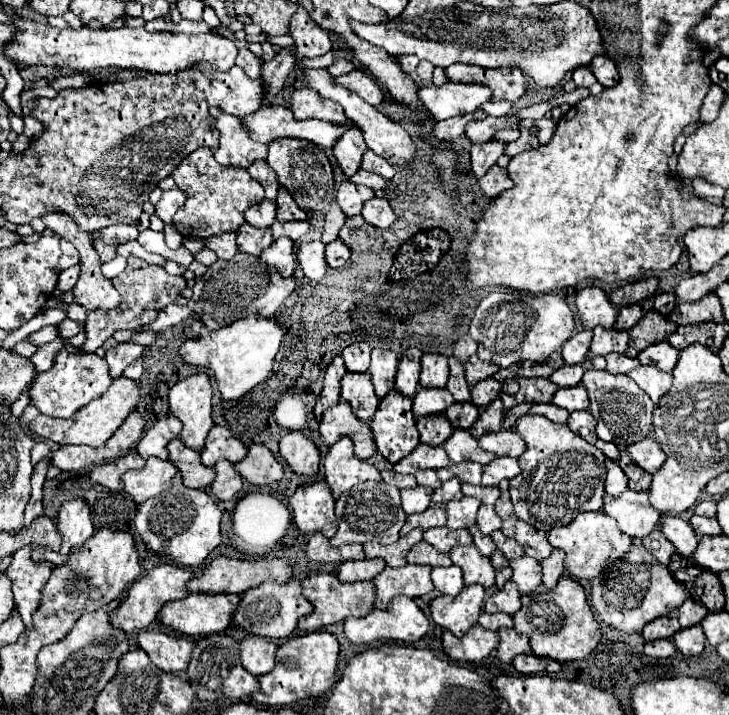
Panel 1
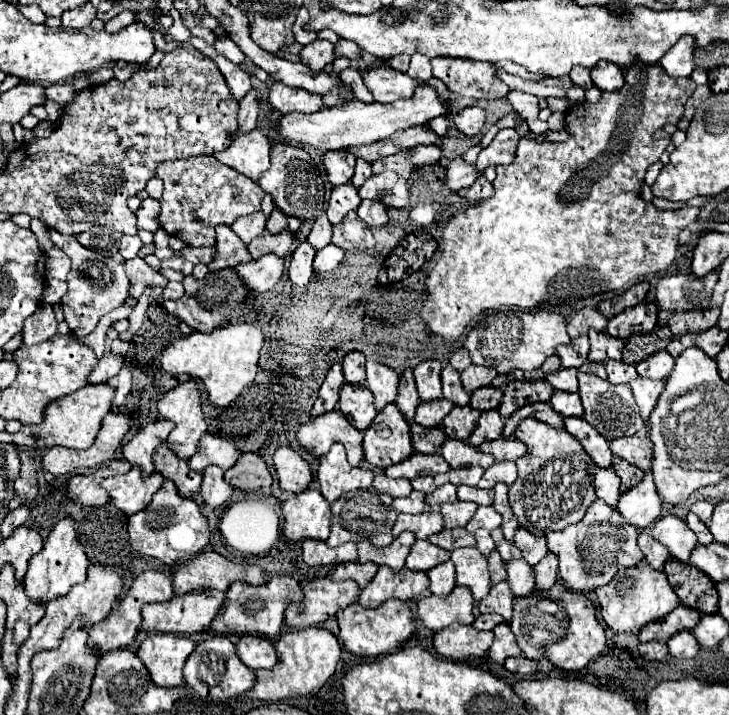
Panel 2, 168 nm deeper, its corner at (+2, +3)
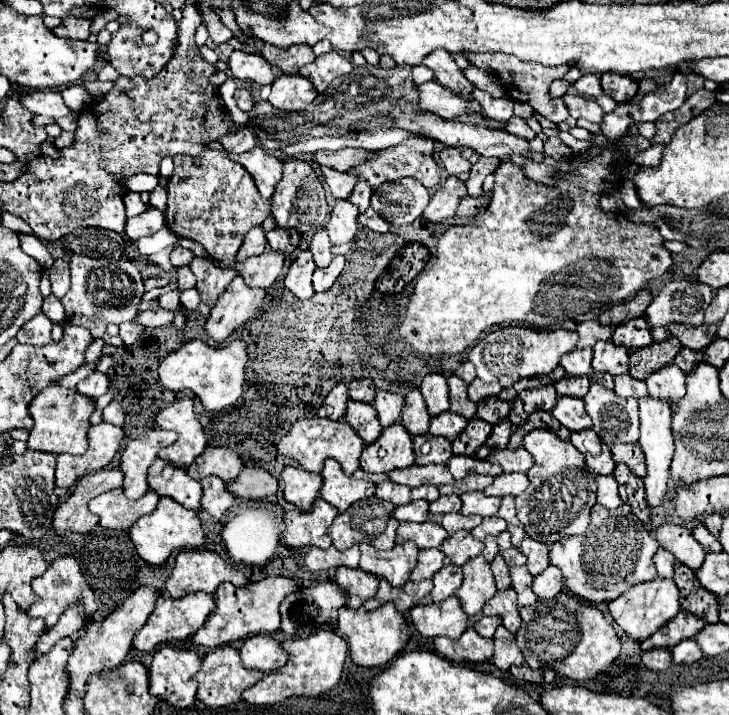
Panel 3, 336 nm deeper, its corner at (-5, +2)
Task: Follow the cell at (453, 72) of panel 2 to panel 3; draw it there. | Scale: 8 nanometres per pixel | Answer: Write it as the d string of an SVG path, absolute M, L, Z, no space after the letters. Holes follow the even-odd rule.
M444 49L432 51L428 57L424 57L422 65L432 69L434 75L436 75L436 81L440 85L444 85L446 89L454 91L456 95L464 97L474 89L474 85L464 77L464 73L458 69L458 65L450 57L450 53L444 51Z

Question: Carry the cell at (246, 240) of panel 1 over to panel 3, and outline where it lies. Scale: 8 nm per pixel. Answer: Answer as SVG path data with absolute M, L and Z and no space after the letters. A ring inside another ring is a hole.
M192 259L190 269L192 269L192 273L194 273L196 279L198 279L196 289L198 289L198 293L200 293L202 311L206 313L206 311L210 311L210 309L216 305L216 301L220 299L220 295L224 293L224 289L228 287L230 279L232 279L236 273L232 273L230 269L218 269L216 265L212 265L212 263L204 261L204 259L198 259L196 263L194 263L194 259Z

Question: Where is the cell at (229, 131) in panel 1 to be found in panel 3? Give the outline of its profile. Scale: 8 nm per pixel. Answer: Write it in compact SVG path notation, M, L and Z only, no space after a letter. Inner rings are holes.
M254 147L248 153L242 155L234 155L234 153L226 153L232 161L240 163L254 179L258 193L264 199L270 199L276 183L282 179L282 161L278 161L274 155L270 155L268 151L264 151L262 147Z

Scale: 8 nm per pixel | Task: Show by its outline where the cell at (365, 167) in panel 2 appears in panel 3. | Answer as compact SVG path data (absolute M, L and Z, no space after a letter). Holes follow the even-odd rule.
M358 181L350 193L350 203L354 203L358 207L360 213L364 213L370 207L370 195L372 191L368 189L368 185L364 185L364 181Z

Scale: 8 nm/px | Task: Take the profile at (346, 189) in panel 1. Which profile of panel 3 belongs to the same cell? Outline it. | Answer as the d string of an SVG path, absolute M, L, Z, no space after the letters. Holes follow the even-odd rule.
M348 199L336 201L336 207L330 213L330 221L326 229L328 229L332 245L350 243L358 231L358 207L350 203Z

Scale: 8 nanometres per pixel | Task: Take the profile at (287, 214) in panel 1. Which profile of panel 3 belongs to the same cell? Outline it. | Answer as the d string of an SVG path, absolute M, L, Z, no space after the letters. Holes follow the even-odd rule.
M272 229L270 233L266 233L266 239L268 239L268 245L270 245L272 251L284 253L284 255L294 253L294 249L300 243L300 235L292 233L290 229L288 231L284 231L284 229Z

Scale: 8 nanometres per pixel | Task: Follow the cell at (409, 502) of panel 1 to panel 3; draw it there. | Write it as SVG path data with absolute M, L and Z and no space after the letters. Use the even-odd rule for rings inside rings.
M410 501L404 507L396 507L392 517L396 521L416 521L424 523L428 521L428 501Z

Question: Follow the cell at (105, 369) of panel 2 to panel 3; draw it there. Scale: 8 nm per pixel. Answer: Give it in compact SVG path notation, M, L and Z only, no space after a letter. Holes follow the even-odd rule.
M92 373L86 379L82 379L76 385L78 393L90 399L98 399L100 395L104 395L108 391L108 375L106 373Z

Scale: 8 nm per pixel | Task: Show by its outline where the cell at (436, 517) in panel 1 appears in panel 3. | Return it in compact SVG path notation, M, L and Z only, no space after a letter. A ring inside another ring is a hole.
M400 523L398 527L398 543L404 541L414 541L418 549L428 549L428 547L440 547L448 533L444 531L442 525L438 523Z

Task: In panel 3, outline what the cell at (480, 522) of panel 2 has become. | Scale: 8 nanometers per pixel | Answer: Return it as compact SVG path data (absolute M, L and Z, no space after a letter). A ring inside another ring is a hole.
M486 517L486 519L482 519L480 527L476 527L472 531L472 535L482 541L486 535L500 535L502 531L506 531L506 521L504 519L500 519L500 517Z

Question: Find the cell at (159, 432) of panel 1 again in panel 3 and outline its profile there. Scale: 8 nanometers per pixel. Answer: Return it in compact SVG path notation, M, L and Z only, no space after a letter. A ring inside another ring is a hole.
M156 427L126 445L122 451L120 469L124 473L122 491L128 499L140 499L148 491L148 483L144 481L146 471L158 457L158 451L172 445L172 441L176 441L176 433L168 433Z

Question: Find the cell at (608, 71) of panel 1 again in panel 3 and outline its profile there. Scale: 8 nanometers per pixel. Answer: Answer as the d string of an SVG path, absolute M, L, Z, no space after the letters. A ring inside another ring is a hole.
M604 73L602 75L602 89L606 95L610 95L616 103L626 103L630 101L636 91L638 91L638 83L632 77L626 75L618 75L618 73Z

